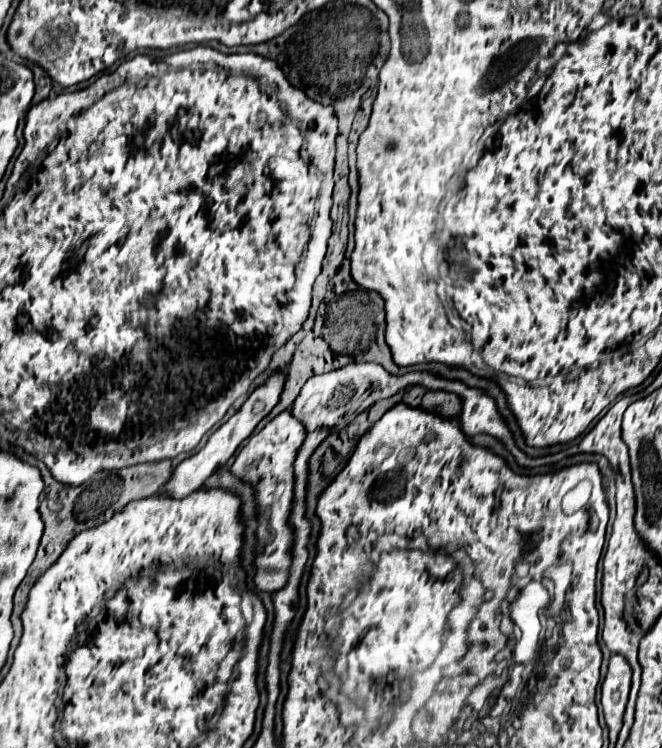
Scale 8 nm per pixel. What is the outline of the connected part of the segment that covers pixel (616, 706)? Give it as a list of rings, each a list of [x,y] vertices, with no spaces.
[[[611,656],[605,682],[601,686],[601,704],[605,722],[611,732],[619,730],[623,724],[623,712],[629,696],[629,664],[623,656]]]

